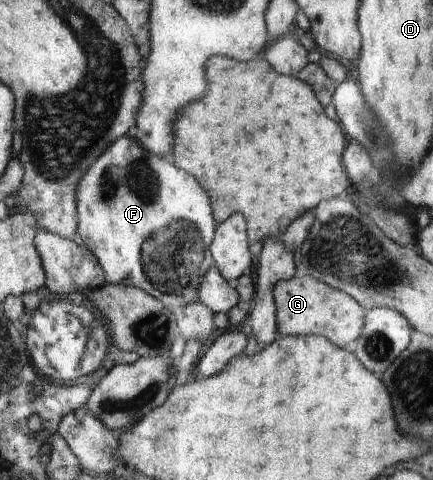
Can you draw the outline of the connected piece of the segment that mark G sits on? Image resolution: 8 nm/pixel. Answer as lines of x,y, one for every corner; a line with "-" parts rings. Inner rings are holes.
298,272
290,280
280,281
274,285
273,295
276,305
278,331
282,336
322,335
332,344
344,348
348,342
354,342
362,332
365,323
365,310
346,292
332,288
312,276

